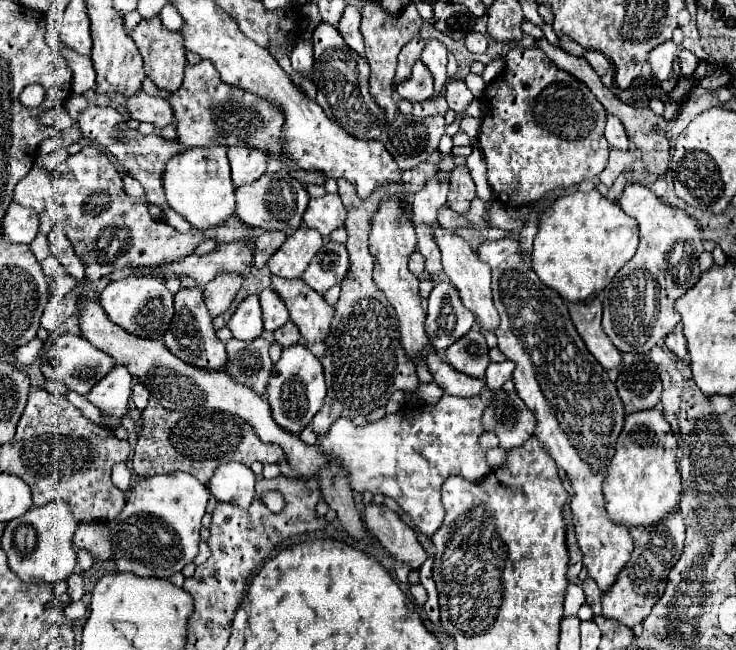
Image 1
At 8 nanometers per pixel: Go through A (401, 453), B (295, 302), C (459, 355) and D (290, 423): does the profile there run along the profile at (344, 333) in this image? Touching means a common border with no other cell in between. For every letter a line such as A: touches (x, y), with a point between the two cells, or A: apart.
A: touches (332, 423)
B: touches (331, 323)
C: apart
D: touches (325, 389)

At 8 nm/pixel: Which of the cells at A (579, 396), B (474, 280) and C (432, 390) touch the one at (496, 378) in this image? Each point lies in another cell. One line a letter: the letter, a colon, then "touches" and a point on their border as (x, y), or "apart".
A: touches (514, 367)
B: apart
C: apart

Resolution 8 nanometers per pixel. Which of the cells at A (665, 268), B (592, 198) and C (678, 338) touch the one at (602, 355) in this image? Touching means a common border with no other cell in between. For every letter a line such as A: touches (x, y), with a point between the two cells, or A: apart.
A: touches (604, 330)
B: touches (582, 302)
C: apart

